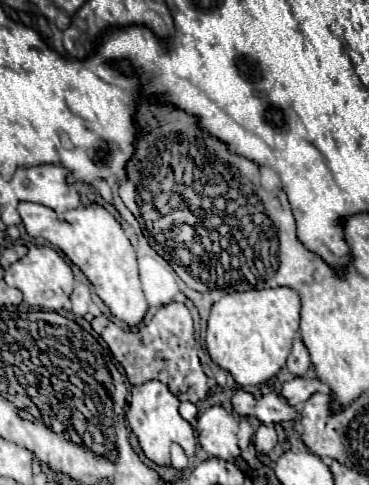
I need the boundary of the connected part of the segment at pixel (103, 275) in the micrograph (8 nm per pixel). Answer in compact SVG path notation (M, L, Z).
M20 202L18 214L22 224L30 236L46 238L54 248L62 250L72 264L80 268L80 272L92 282L100 300L110 308L110 312L128 326L136 326L146 316L148 304L138 278L138 264L134 250L124 236L118 220L102 206L90 204L86 208L76 208L62 218L44 204Z

